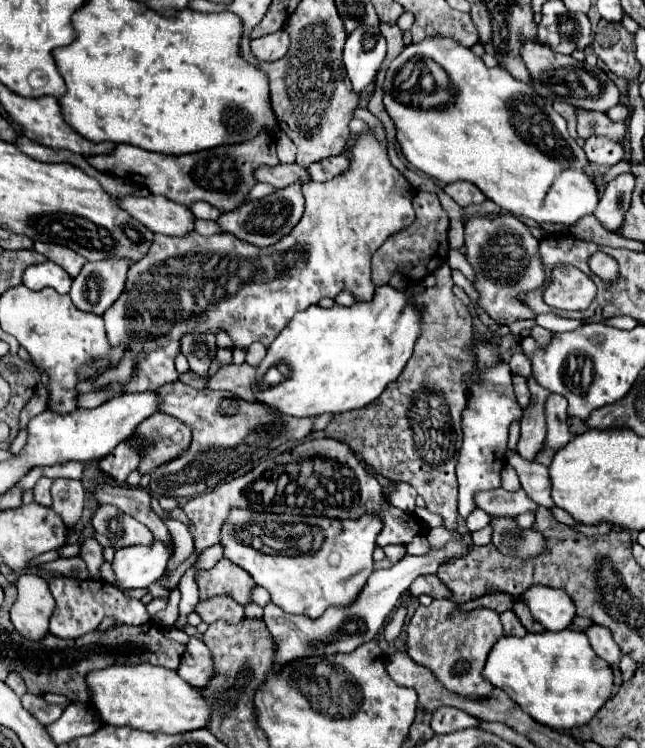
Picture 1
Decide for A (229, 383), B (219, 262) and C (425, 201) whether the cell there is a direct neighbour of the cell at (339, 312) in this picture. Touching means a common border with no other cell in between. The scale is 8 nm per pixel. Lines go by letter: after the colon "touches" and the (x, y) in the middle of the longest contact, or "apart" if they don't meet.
A: touches (253, 385)
B: touches (289, 321)
C: touches (415, 281)

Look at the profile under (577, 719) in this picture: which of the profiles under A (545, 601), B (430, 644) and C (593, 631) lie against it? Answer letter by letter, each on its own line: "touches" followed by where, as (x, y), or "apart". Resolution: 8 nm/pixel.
A: touches (556, 631)
B: touches (485, 663)
C: touches (595, 651)

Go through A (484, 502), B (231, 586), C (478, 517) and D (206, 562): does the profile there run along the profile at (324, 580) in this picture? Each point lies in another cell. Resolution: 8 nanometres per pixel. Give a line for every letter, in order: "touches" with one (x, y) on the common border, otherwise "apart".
A: apart
B: touches (242, 568)
C: apart
D: touches (222, 549)

